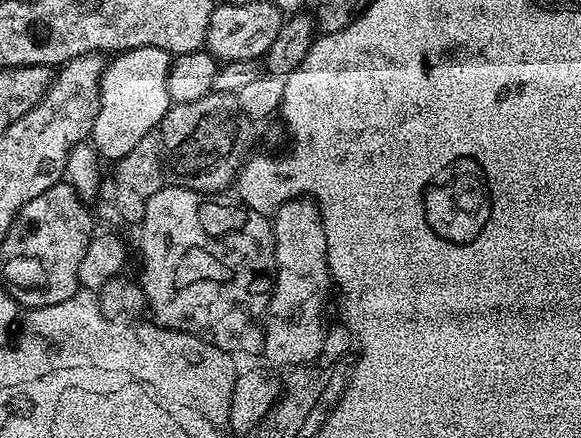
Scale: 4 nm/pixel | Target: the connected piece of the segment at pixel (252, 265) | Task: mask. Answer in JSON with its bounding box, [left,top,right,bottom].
[138,186,274,356]

